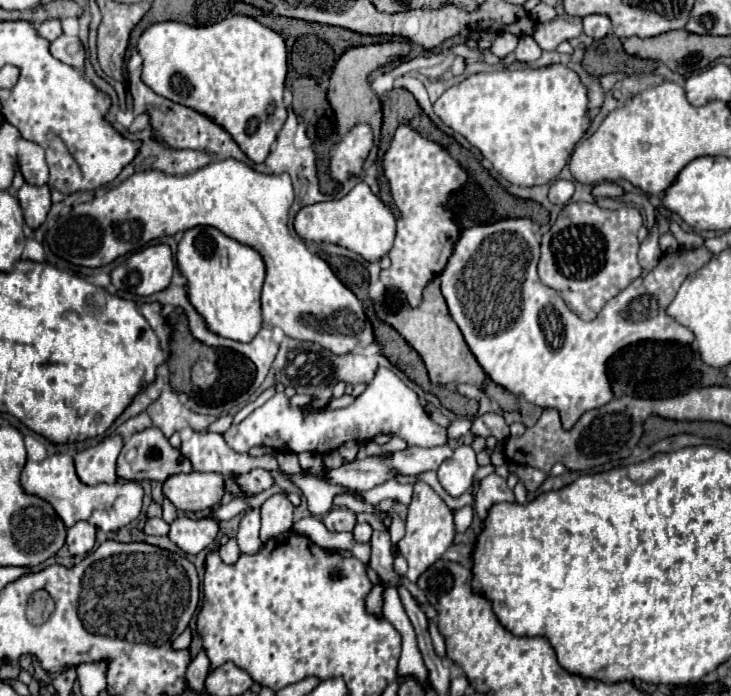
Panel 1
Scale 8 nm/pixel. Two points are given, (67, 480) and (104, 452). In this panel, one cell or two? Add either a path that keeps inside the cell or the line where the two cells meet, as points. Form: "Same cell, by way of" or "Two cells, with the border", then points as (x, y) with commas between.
Two cells, with the border (73, 454), (76, 474), (84, 484), (87, 484), (88, 486), (95, 486), (96, 484), (103, 483), (113, 484), (114, 482), (117, 482), (119, 479)

